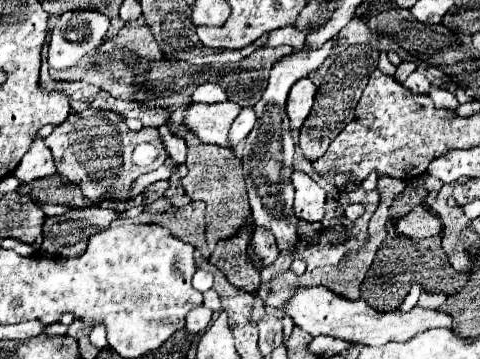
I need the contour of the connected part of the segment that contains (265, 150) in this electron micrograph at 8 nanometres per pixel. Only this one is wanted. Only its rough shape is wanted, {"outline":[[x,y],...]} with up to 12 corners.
{"outline":[[337,44],[293,54],[271,68],[255,104],[243,174],[255,226],[295,254],[291,86]]}

